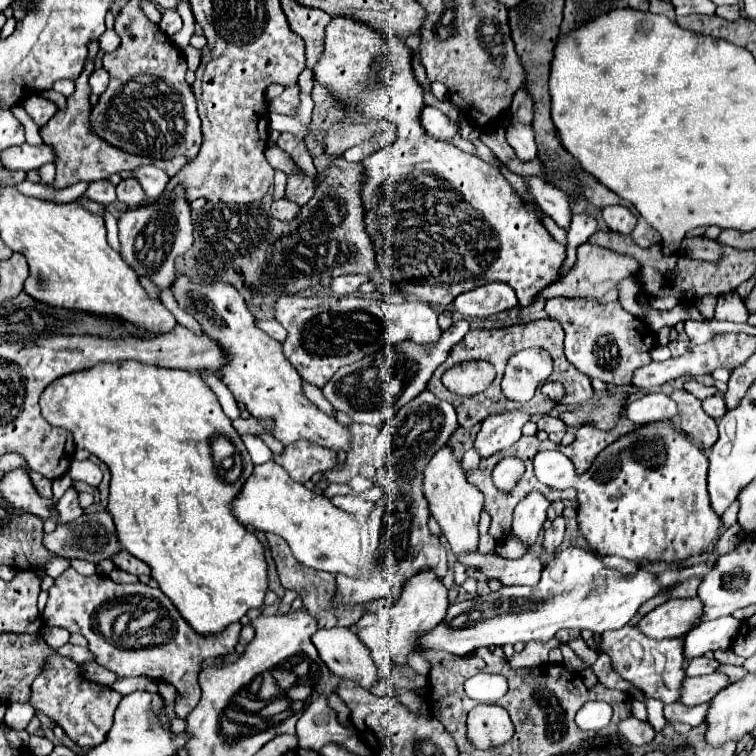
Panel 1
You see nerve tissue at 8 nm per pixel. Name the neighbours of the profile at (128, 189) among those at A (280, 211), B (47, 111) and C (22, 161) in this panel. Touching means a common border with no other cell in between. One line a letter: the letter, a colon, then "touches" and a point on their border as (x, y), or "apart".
A: apart
B: apart
C: apart

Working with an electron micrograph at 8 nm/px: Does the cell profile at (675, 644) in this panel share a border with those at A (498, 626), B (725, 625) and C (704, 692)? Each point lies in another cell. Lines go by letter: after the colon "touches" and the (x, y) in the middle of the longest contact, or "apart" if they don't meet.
A: touches (614, 629)
B: touches (682, 650)
C: touches (680, 688)

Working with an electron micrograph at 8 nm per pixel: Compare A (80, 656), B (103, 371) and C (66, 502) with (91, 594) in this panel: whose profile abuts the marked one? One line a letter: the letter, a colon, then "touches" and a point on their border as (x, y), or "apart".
A: touches (91, 653)
B: touches (187, 621)
C: apart

